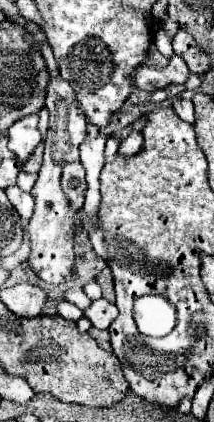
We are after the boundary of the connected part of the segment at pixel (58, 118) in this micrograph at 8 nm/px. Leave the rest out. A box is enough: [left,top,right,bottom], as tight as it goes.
[28,74,86,284]

